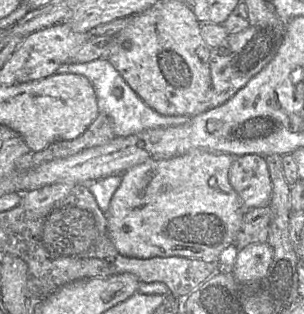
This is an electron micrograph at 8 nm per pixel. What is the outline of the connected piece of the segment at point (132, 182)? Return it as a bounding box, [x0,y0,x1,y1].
[106,149,245,261]

